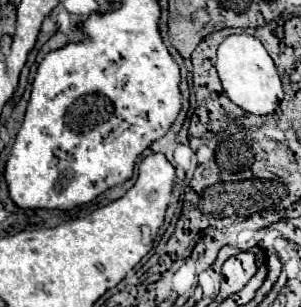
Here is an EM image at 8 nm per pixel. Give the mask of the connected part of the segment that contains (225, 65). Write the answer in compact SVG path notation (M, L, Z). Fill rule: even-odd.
M239 33L239 35L229 35L227 39L223 39L223 43L217 49L215 67L217 67L219 79L223 83L227 97L235 105L243 107L245 111L255 113L255 115L269 115L281 103L283 87L281 87L279 73L275 69L273 59L267 53L267 49L263 47L263 43L257 37Z

